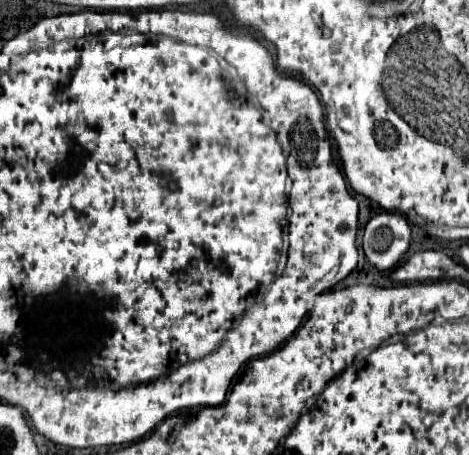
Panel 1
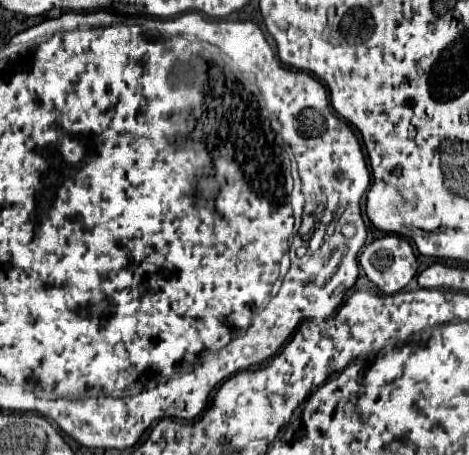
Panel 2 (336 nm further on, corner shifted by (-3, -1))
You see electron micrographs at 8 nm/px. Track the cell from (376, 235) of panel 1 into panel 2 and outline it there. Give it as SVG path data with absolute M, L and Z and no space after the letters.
M383 235L363 247L359 263L365 275L385 293L401 291L417 273L411 243L401 235Z

